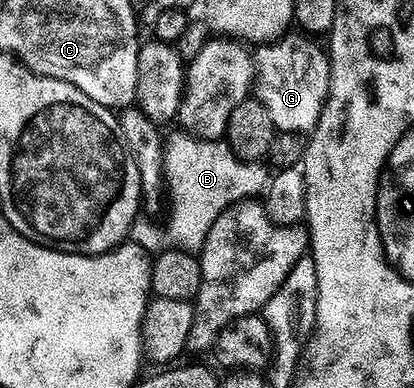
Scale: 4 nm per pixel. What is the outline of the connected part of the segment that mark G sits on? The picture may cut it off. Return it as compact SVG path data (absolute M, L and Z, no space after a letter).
M285 33L255 48L254 95L266 105L266 113L270 113L277 132L311 133L328 100L332 74L325 48L307 34L292 34Z

